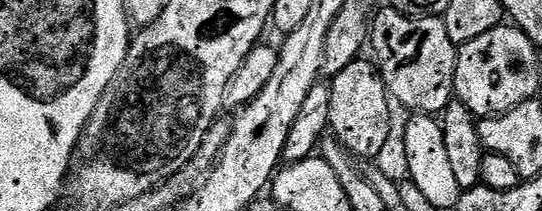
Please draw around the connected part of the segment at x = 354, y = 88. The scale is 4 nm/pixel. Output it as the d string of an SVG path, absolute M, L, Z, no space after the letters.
M362 57L347 65L343 73L332 76L329 88L329 131L332 138L336 139L350 156L358 160L379 158L389 143L389 134L393 131L393 115L389 112L391 96L385 89L385 82L381 80L381 72L368 58Z

